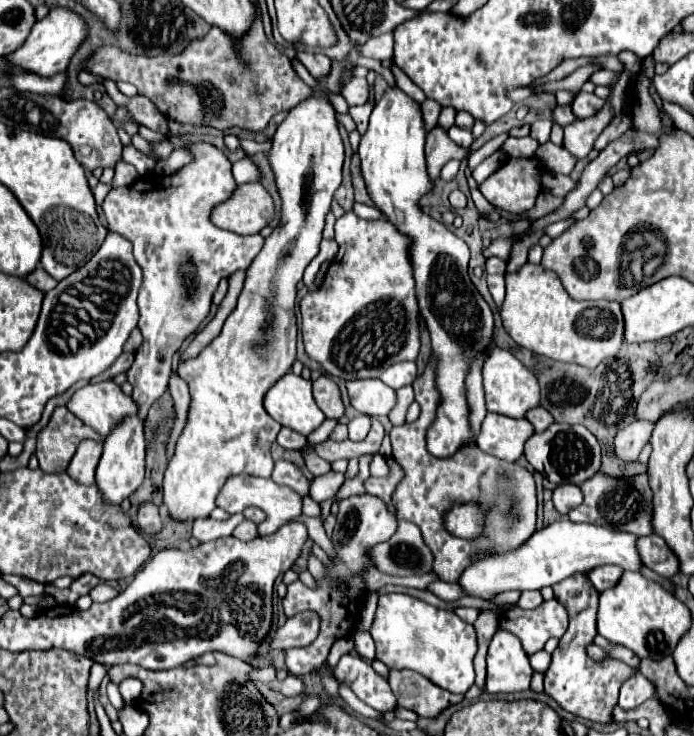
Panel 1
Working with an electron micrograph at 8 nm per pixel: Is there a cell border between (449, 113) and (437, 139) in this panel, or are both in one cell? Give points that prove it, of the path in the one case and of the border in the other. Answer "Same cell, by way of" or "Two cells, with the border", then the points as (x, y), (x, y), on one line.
Two cells, with the border (438, 125), (441, 125), (444, 129), (446, 129), (446, 131), (449, 131)

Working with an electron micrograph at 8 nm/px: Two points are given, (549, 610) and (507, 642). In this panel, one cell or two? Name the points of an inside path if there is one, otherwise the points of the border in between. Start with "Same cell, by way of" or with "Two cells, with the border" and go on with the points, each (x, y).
Two cells, with the border (499, 629), (508, 629), (513, 635), (520, 638), (523, 649), (525, 649), (525, 653), (529, 656)

